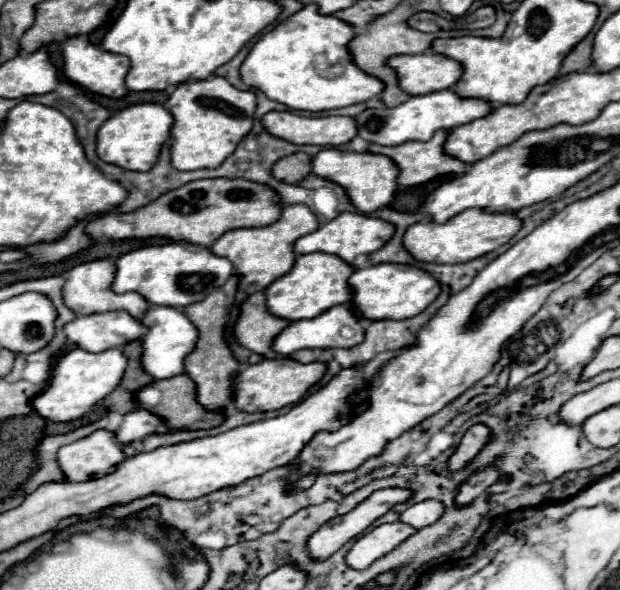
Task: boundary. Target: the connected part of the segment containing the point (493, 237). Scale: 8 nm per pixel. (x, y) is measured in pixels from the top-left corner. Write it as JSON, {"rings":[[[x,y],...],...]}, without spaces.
{"rings":[[[466,210],[456,214],[444,224],[438,222],[416,222],[410,228],[406,228],[402,236],[402,246],[406,252],[412,254],[418,262],[434,262],[434,264],[458,264],[468,262],[474,258],[480,258],[498,246],[506,244],[518,230],[522,222],[512,216],[512,212],[504,214],[488,214],[482,210]]]}

